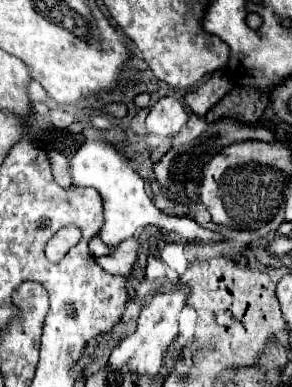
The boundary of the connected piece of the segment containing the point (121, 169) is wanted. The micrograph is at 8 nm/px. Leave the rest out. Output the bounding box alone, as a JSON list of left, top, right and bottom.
[69,140,165,254]

